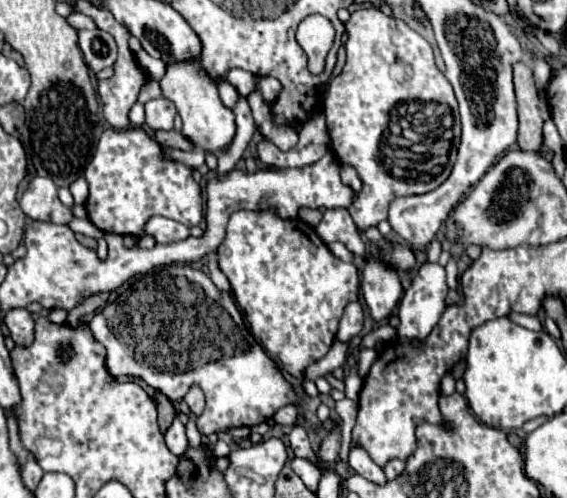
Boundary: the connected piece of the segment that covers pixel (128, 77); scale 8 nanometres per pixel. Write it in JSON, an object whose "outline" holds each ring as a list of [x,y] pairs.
{"outline":[[[114,38],[118,44],[118,58],[114,62],[114,76],[98,82],[98,94],[104,104],[104,118],[116,130],[130,128],[130,108],[138,100],[142,86],[148,82],[144,68],[138,64],[134,52],[128,48],[128,38]]]}

